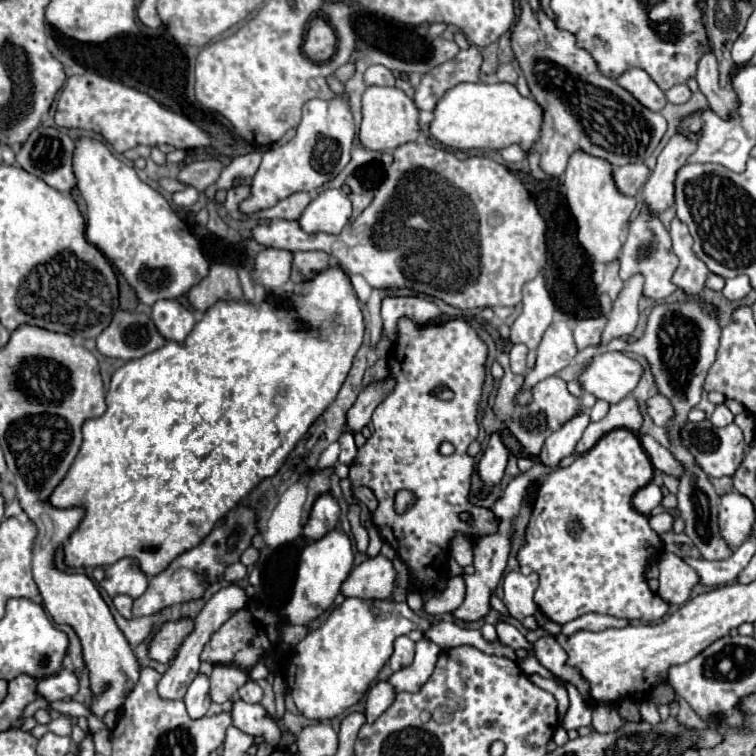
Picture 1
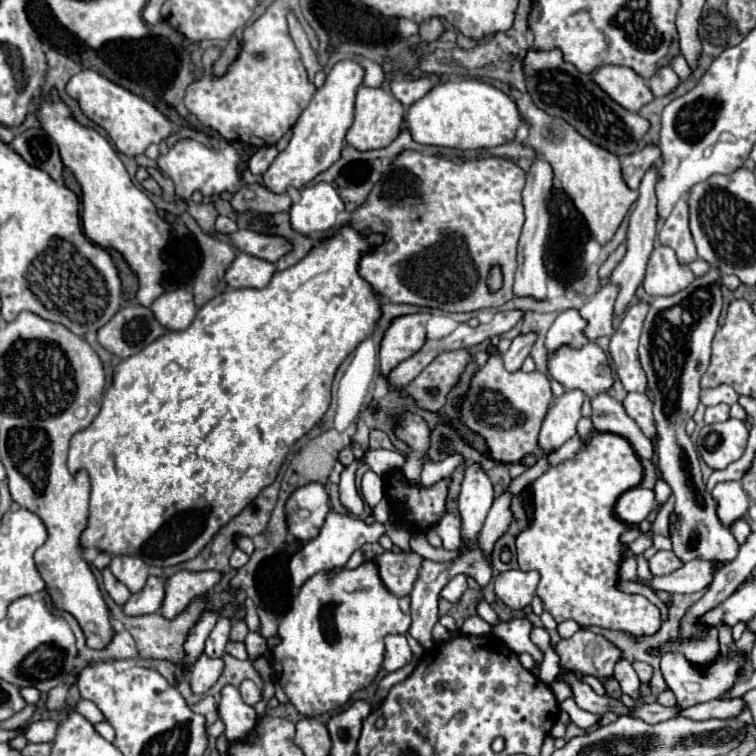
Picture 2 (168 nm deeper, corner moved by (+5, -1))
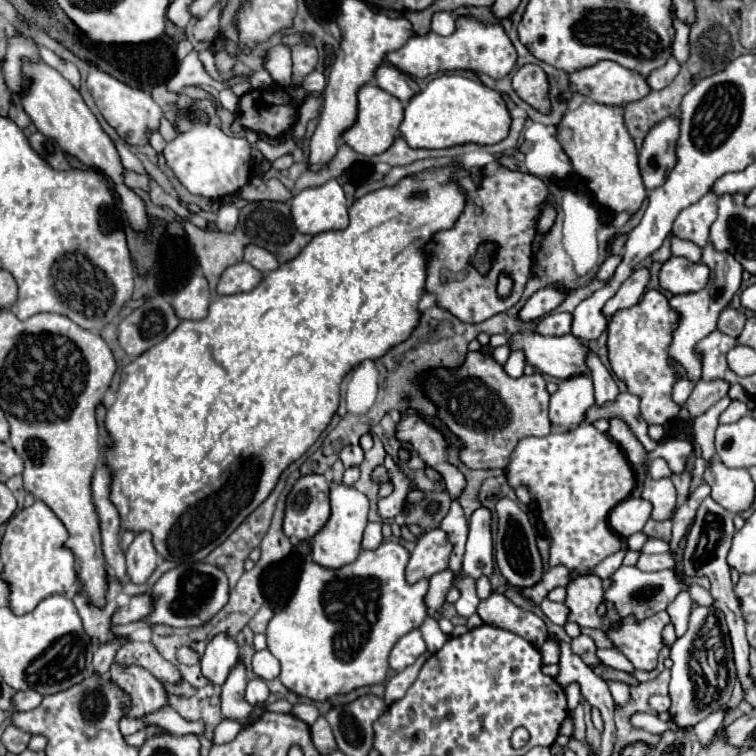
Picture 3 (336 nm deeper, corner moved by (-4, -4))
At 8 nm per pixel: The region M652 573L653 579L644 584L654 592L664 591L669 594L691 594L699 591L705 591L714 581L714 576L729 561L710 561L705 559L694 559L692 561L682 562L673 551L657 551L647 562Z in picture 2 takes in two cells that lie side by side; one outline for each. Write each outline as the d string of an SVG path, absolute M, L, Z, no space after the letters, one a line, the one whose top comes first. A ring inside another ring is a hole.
M657 551L647 562L652 576L663 576L675 573L684 562L673 551Z
M694 559L684 562L675 573L663 576L653 576L650 582L644 584L654 592L664 591L669 594L691 594L705 591L714 581L714 576L729 561L710 561Z

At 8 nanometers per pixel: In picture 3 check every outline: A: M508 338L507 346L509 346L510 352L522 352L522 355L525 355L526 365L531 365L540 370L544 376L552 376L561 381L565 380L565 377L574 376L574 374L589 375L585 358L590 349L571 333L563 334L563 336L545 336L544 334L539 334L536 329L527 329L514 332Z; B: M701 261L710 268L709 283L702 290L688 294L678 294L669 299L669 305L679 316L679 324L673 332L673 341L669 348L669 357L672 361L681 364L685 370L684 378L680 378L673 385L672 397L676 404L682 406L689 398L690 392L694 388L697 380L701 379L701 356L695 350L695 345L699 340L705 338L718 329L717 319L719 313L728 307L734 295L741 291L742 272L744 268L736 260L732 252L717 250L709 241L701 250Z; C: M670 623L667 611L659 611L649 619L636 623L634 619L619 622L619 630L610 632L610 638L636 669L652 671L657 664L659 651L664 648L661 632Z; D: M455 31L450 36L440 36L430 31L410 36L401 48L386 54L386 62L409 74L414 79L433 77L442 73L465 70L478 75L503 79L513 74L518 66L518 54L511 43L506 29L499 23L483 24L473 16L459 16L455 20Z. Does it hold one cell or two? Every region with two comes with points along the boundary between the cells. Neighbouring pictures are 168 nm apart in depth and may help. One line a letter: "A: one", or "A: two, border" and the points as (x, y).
A: one
B: one
C: one
D: one

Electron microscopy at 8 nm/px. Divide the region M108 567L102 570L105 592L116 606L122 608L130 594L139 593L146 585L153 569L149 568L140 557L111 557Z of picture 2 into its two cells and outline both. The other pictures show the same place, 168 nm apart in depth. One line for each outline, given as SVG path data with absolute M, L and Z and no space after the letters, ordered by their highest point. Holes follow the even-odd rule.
M111 557L112 561L109 563L109 568L117 581L123 583L130 594L139 593L146 585L148 576L152 574L153 569L149 568L140 557Z
M104 567L102 570L103 575L103 585L105 592L111 597L112 602L115 603L116 606L120 606L122 608L125 605L126 601L130 597L130 590L117 581L112 575L109 567Z

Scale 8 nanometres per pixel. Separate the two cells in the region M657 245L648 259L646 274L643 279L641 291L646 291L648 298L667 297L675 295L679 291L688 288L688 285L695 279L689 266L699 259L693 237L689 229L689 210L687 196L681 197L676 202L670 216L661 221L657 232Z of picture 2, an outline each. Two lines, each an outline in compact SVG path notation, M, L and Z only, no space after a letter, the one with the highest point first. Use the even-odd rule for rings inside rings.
M687 196L676 202L670 216L661 221L656 241L658 245L673 249L679 263L690 266L699 259L693 237L689 229L689 210Z
M657 244L648 259L641 291L646 291L646 293L650 295L648 297L650 299L661 296L667 297L688 288L688 285L690 285L694 279L695 275L690 271L689 266L679 263L679 259L676 258L673 249Z

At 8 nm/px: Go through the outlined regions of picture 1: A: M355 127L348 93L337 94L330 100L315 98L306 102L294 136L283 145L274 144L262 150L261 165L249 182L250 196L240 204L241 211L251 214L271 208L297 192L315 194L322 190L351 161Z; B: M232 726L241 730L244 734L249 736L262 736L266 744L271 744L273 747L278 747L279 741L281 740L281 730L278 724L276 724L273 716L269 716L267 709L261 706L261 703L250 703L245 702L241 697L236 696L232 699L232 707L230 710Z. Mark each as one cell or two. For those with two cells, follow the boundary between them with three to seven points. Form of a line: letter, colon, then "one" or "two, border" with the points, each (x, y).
A: one
B: one

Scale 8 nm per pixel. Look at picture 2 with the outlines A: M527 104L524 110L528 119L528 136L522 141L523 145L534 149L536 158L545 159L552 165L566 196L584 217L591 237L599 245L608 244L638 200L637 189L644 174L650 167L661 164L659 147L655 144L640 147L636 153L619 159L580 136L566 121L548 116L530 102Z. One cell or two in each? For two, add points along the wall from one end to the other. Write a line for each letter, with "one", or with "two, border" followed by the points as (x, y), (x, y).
A: two, border (620, 159), (620, 171), (623, 182), (629, 188), (636, 190)

